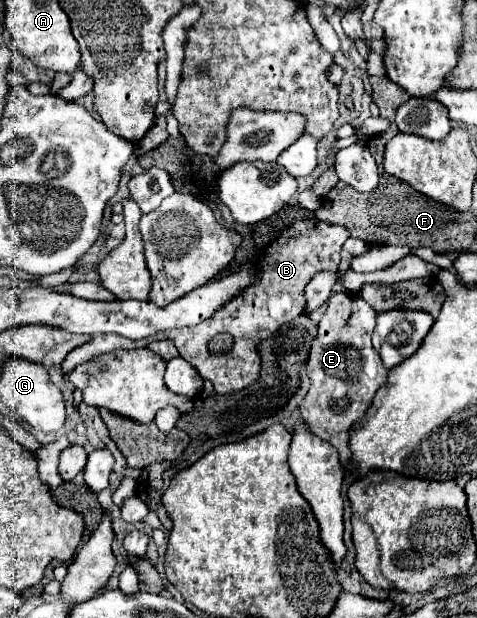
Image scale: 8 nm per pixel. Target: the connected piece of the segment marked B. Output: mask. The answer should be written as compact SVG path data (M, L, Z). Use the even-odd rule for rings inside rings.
M317 219L297 221L293 227L283 231L279 239L275 239L261 259L263 275L251 285L241 297L227 303L221 311L209 317L205 323L199 323L191 329L171 329L165 331L165 337L175 341L179 355L189 362L203 379L211 381L215 391L225 395L233 391L241 391L247 385L255 383L259 377L259 355L257 343L267 339L273 331L277 331L285 321L301 315L305 307L305 285L313 279L317 271L339 271L341 249L349 233L341 225L329 225ZM217 333L231 333L235 339L233 351L229 355L209 355L207 343L209 337Z

